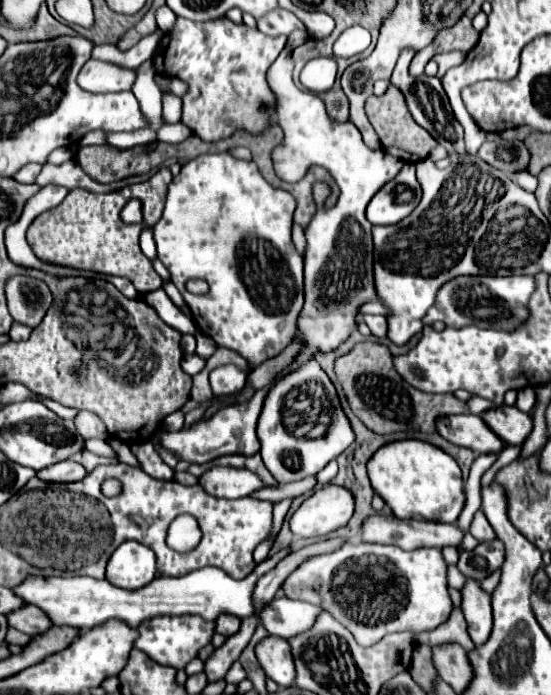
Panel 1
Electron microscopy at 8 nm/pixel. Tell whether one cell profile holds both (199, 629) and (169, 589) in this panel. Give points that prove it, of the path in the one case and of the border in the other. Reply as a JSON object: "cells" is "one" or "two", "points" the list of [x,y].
{"cells":"two","points":[[138,629],[138,627],[145,620],[157,616],[189,615],[200,616],[201,618],[203,618],[203,620],[214,621]]}

